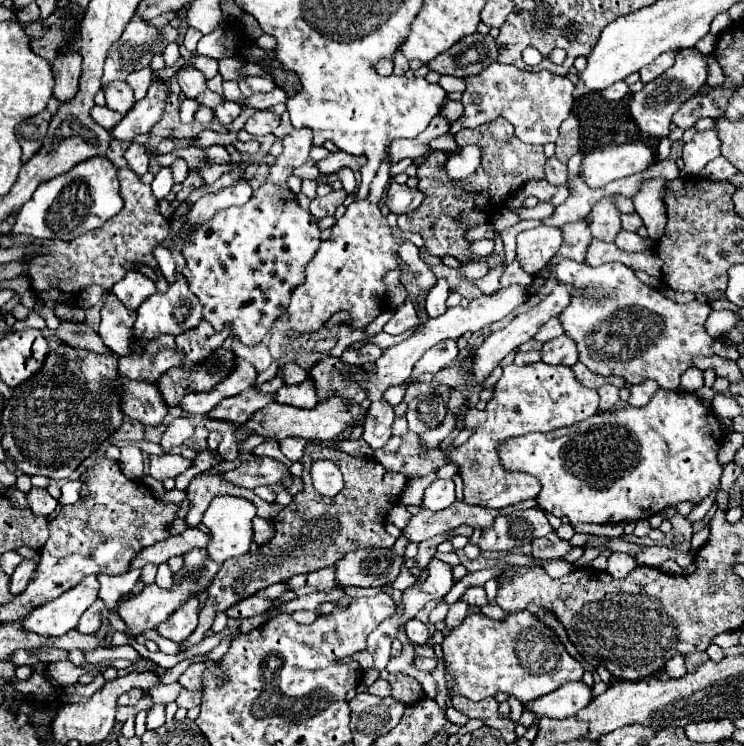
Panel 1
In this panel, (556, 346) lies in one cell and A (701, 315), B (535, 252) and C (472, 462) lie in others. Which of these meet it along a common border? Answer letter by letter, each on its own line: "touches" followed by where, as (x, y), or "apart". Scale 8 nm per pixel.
A: touches (574, 343)
B: apart
C: touches (555, 364)

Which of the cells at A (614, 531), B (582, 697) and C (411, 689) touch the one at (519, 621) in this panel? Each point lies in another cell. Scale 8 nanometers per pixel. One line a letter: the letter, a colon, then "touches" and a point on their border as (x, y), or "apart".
A: apart
B: touches (551, 691)
C: apart

